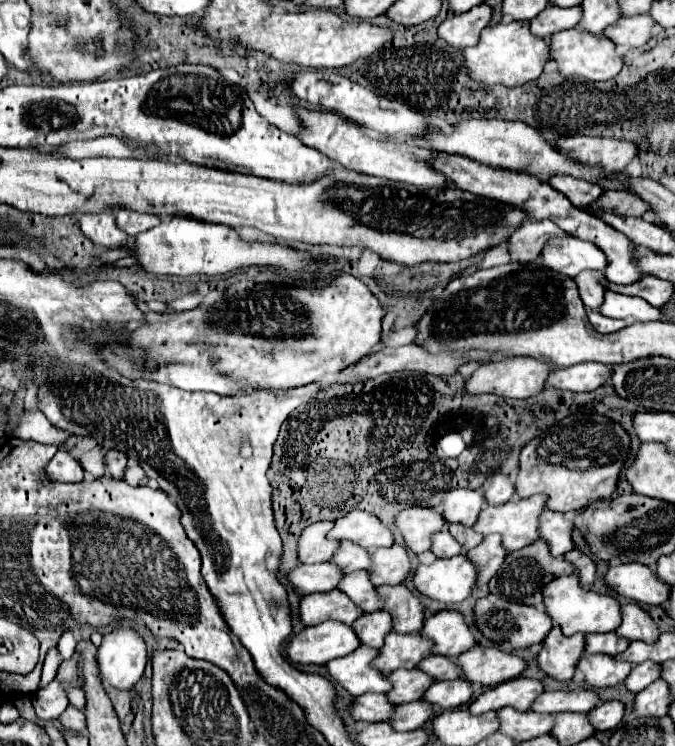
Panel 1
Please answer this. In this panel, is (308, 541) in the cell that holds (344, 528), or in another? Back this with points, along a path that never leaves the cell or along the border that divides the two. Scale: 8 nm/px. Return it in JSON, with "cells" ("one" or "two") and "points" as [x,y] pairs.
{"cells":"two","points":[[334,523],[334,526],[331,528],[331,531],[328,531],[327,538],[340,541]]}

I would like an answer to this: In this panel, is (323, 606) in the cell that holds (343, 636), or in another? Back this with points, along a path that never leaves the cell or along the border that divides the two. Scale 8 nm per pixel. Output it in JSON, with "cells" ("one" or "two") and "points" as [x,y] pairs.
{"cells":"two","points":[[304,627],[316,626],[317,624],[328,621],[337,621],[342,622],[344,625],[351,625]]}

